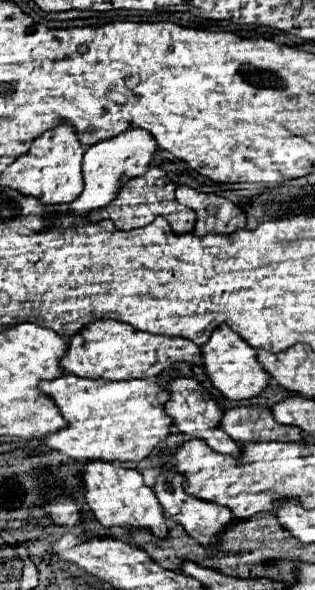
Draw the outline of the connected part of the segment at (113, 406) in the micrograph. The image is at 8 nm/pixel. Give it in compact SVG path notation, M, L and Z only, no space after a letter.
M64 373L52 381L40 381L38 389L56 403L68 421L64 429L46 435L42 443L66 457L78 461L140 461L170 433L172 419L164 411L168 393L154 379L92 381Z

